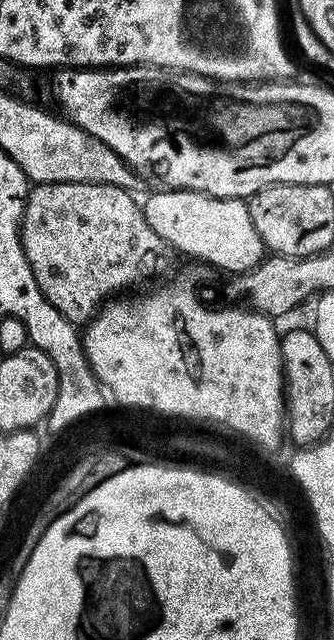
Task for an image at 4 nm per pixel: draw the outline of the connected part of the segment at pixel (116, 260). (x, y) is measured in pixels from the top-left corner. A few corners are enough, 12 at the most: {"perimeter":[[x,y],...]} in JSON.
{"perimeter":[[40,182],[22,251],[85,324],[162,270],[131,191]]}

